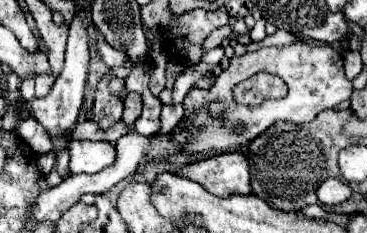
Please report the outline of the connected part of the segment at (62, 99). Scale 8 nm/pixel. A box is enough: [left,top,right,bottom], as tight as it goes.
[25,16,89,178]

